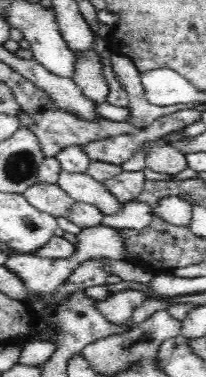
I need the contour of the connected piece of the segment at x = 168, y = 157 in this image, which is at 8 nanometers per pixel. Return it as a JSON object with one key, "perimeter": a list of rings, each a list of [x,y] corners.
{"perimeter":[[[147,142],[142,152],[145,156],[146,167],[153,171],[175,175],[187,169],[185,154],[169,143]]]}

